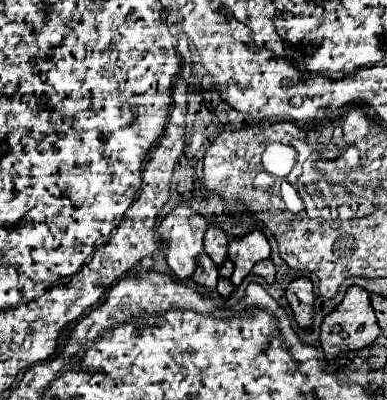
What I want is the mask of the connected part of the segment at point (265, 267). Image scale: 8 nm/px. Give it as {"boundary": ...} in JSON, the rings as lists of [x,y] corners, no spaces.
{"boundary":[[[265,260],[265,262],[259,262],[253,270],[251,270],[253,276],[261,276],[267,284],[273,284],[275,282],[275,266],[271,260]]]}

